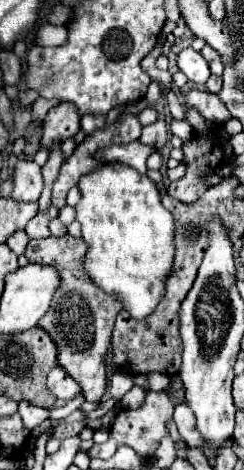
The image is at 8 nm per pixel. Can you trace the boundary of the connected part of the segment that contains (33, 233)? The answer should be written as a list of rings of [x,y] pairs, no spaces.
[[[53,206],[49,208],[47,214],[37,214],[37,216],[25,226],[25,234],[27,234],[29,238],[45,238],[45,236],[49,236],[47,224],[49,224],[49,220],[55,218],[57,214],[59,214],[59,210],[53,208]]]

